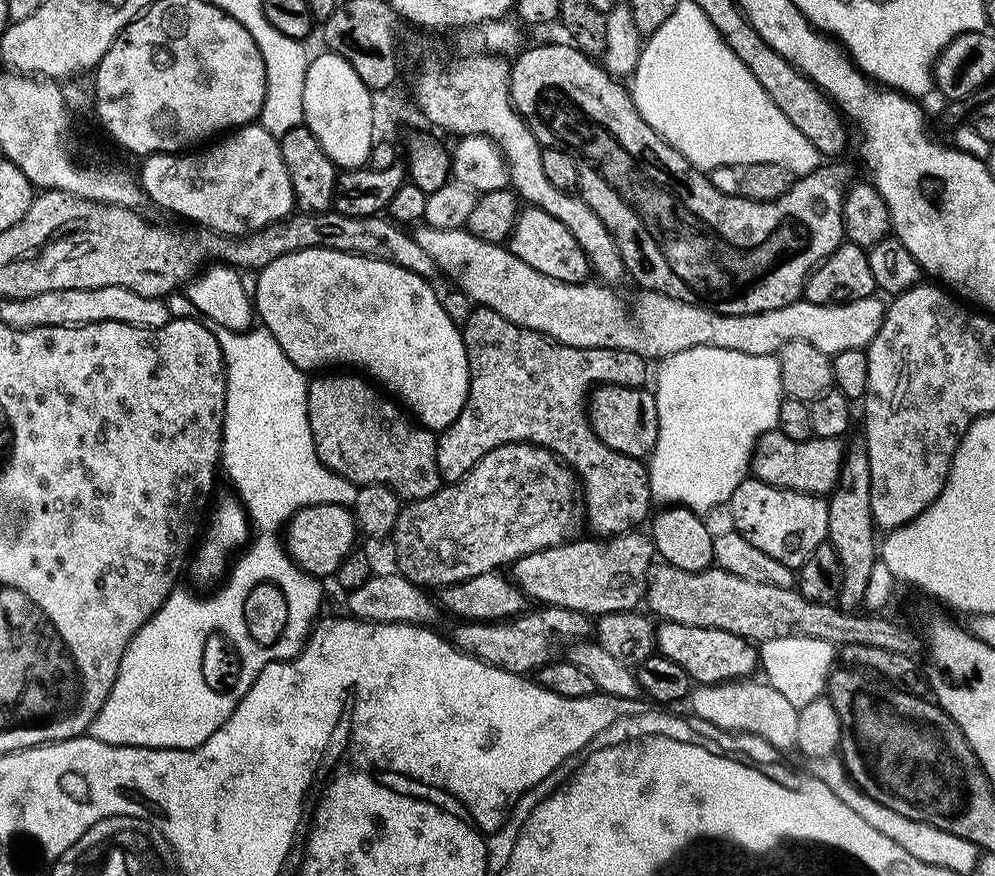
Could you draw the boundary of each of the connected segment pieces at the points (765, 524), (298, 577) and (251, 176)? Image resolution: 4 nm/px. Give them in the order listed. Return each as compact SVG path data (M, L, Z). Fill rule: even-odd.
M745 478L738 486L738 490L734 490L734 494L728 499L726 511L732 515L731 527L740 532L742 538L746 538L746 542L758 546L762 554L770 554L770 558L782 562L782 566L793 570L799 570L802 562L806 562L806 558L810 558L810 554L814 554L814 550L818 550L818 546L825 543L828 538L827 499L814 496L810 492L775 488L762 482L759 478Z
M207 322L207 325L210 334L214 334L220 343L224 355L226 406L224 439L220 446L222 472L228 475L229 482L236 487L235 495L248 513L254 535L246 551L235 557L226 579L215 589L217 592L213 596L200 597L192 592L173 590L161 608L140 627L138 634L134 634L122 654L118 678L92 723L90 735L98 742L121 744L127 748L201 748L224 725L226 718L230 718L246 690L250 690L249 680L258 678L261 670L275 660L291 660L303 648L314 621L321 615L320 599L324 596L320 589L321 581L309 572L302 571L287 554L281 555L280 568L276 565L276 555L282 552L282 529L299 508L311 504L344 502L356 494L357 485L332 472L318 458L306 410L308 380L305 373L296 368L290 358L286 358L274 334L270 334L263 326L253 327L247 332L231 332L226 330L226 326L218 326L218 322ZM279 584L280 596L284 599L285 624L272 624L272 604L280 600L279 594L272 588ZM212 628L223 628L228 632L239 645L243 657L243 675L240 676L235 693L229 696L213 695L200 679L200 644L204 643L204 636Z
M253 122L229 131L213 144L216 144L213 148L204 148L201 152L188 150L183 154L157 154L147 157L140 168L140 184L144 187L145 194L158 207L169 208L174 215L185 216L186 219L200 224L196 226L201 229L229 238L247 237L249 232L258 232L268 224L279 223L293 215L296 195L277 137L269 134L260 123Z

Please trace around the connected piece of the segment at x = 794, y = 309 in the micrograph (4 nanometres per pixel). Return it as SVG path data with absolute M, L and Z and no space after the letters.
M420 226L415 229L414 235L418 246L422 246L426 254L430 254L439 271L445 271L452 278L458 274L459 291L471 297L475 305L490 308L507 321L540 332L564 345L578 346L579 349L630 350L631 353L636 353L650 362L673 356L682 350L700 347L736 349L739 353L769 356L777 353L787 341L796 340L810 342L810 346L818 346L818 350L834 357L842 350L867 349L884 321L886 304L885 301L880 301L881 297L876 294L863 296L857 300L845 300L842 304L812 304L801 298L790 306L758 315L720 315L708 308L670 298L669 295L644 290L639 293L634 308L628 314L625 302L613 287L598 282L574 284L547 278L514 255L504 244L486 242L468 231L467 227L438 230Z

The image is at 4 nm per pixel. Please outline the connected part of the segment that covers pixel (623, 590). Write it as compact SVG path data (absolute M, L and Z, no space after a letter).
M633 530L622 536L591 538L592 540L573 538L565 543L538 550L534 554L526 554L510 565L512 581L528 595L529 601L540 606L569 608L582 612L589 618L599 618L608 612L627 612L635 609L639 600L641 603L645 599L646 585L654 567L654 545L647 535L639 536L640 534Z

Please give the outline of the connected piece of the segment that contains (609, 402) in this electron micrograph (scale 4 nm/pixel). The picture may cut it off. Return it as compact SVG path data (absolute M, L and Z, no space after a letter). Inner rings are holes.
M601 384L592 389L586 403L588 421L594 434L598 434L598 438L602 438L610 450L637 458L651 457L658 442L658 406L655 395L647 387Z

